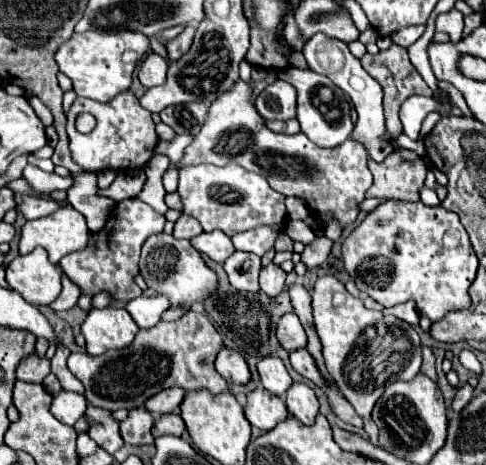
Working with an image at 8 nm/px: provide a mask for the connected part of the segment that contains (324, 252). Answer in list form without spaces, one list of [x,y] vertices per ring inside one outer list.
[[[325,235],[315,237],[315,241],[309,243],[309,245],[305,247],[305,251],[301,253],[301,261],[303,261],[309,269],[321,265],[321,263],[329,257],[329,253],[331,253],[331,245],[333,245],[333,241],[327,239]]]

